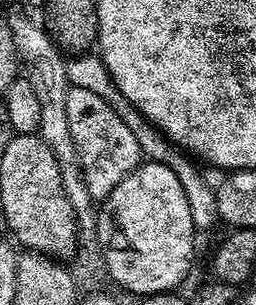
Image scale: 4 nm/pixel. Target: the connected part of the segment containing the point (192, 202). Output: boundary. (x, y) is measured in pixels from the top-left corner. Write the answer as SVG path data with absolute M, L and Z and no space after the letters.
M83 53L71 58L66 64L66 73L70 87L91 90L98 97L104 97L104 101L108 101L108 105L112 105L112 109L116 109L116 113L120 113L120 117L126 122L128 129L132 129L132 134L136 136L136 141L147 160L168 165L168 169L172 169L172 173L176 173L176 177L180 177L184 197L188 197L188 209L192 212L192 221L199 232L206 231L213 223L217 224L219 222L215 188L213 186L209 187L206 184L205 177L189 163L191 160L185 154L176 150L171 142L165 136L162 136L158 129L120 94L114 79L97 54Z

